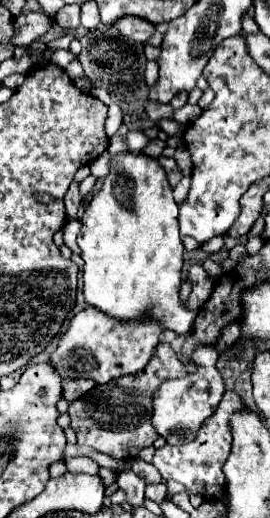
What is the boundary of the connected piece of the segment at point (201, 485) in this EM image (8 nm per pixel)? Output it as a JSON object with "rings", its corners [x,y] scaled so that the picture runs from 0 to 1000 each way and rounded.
{"rings":[[[833,755],[804,793],[752,817],[752,824],[737,828],[730,844],[707,855],[685,855],[685,859],[663,859],[663,863],[611,859],[611,863],[581,867],[559,894],[581,902],[596,921],[611,929],[663,929],[707,952],[737,952],[759,963],[819,963],[833,956],[833,948],[841,948],[826,898],[833,898],[833,890],[848,882],[848,871],[856,871],[848,805],[856,805],[863,793],[885,793],[893,786],[900,786],[893,766],[870,763],[863,755]]]}

